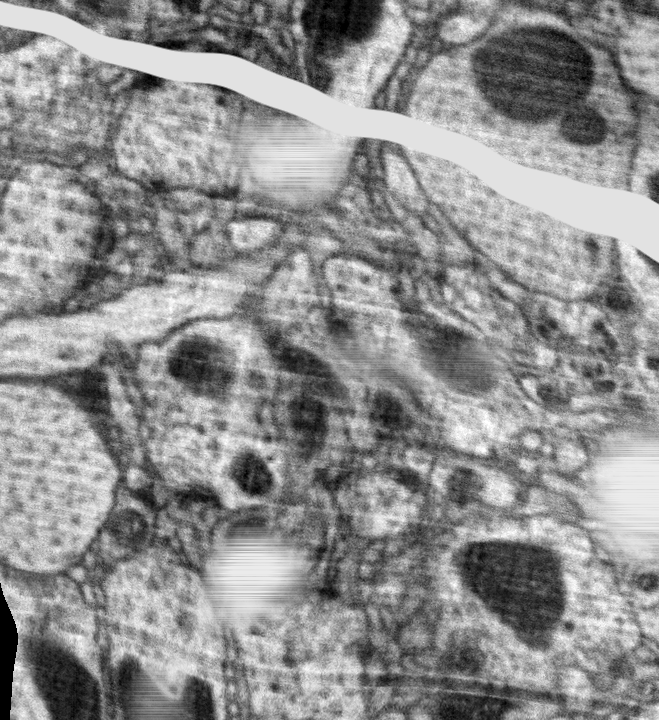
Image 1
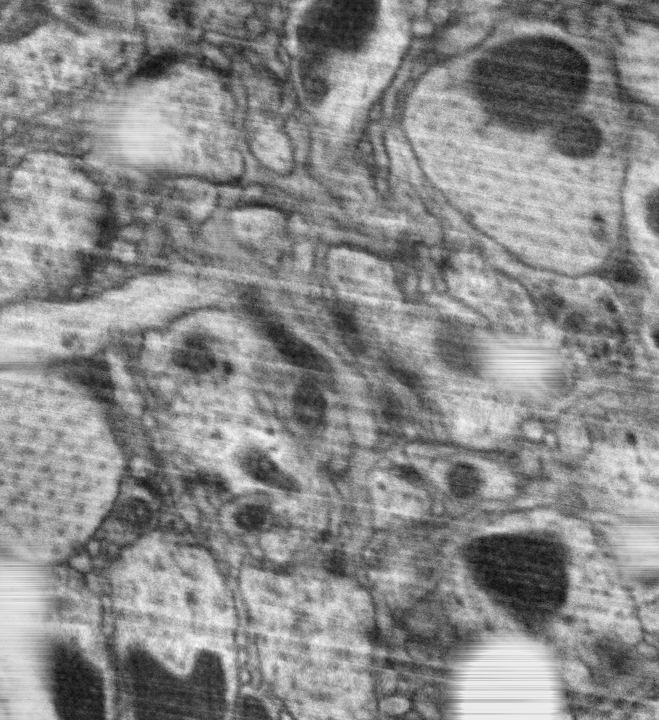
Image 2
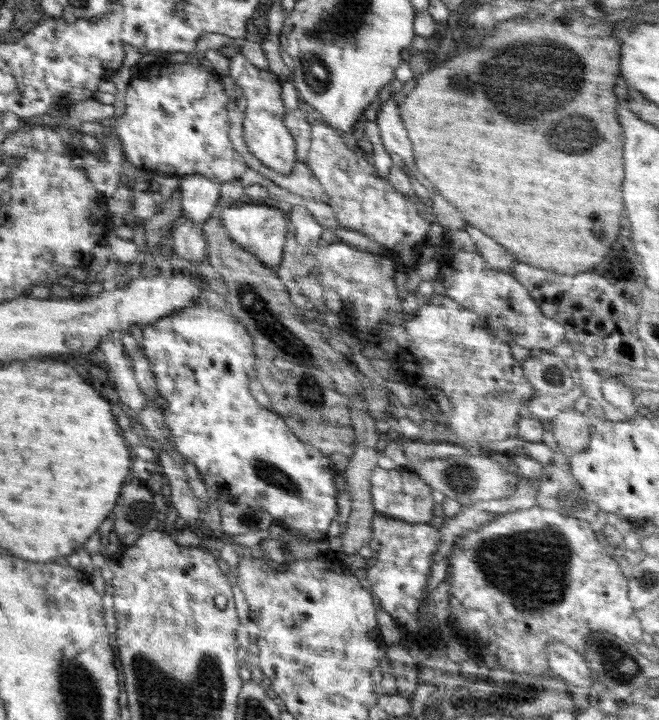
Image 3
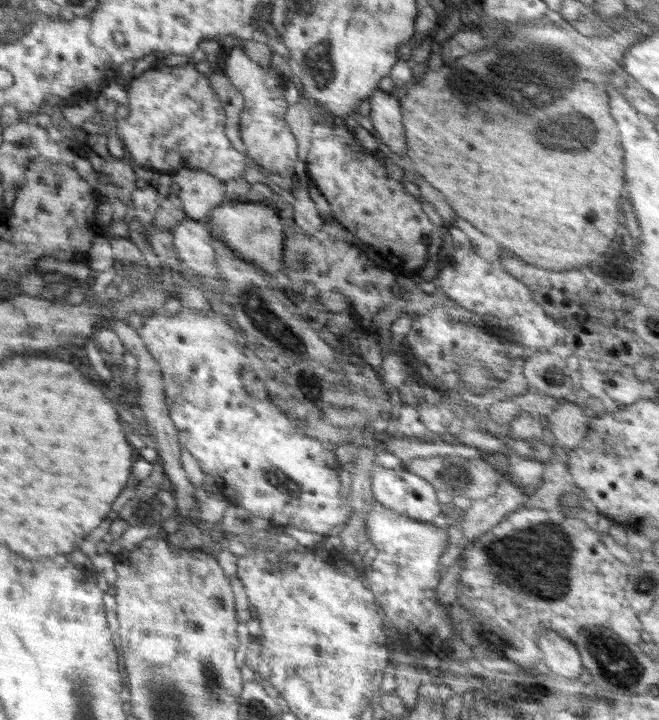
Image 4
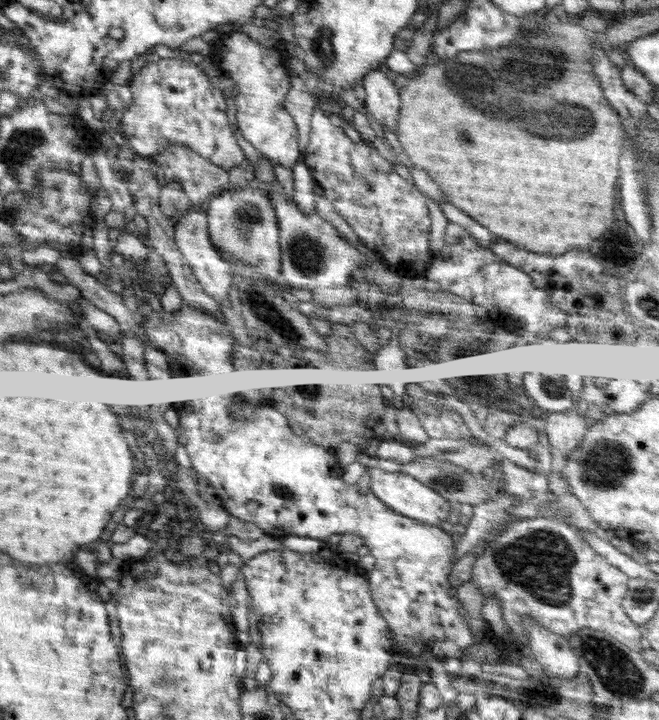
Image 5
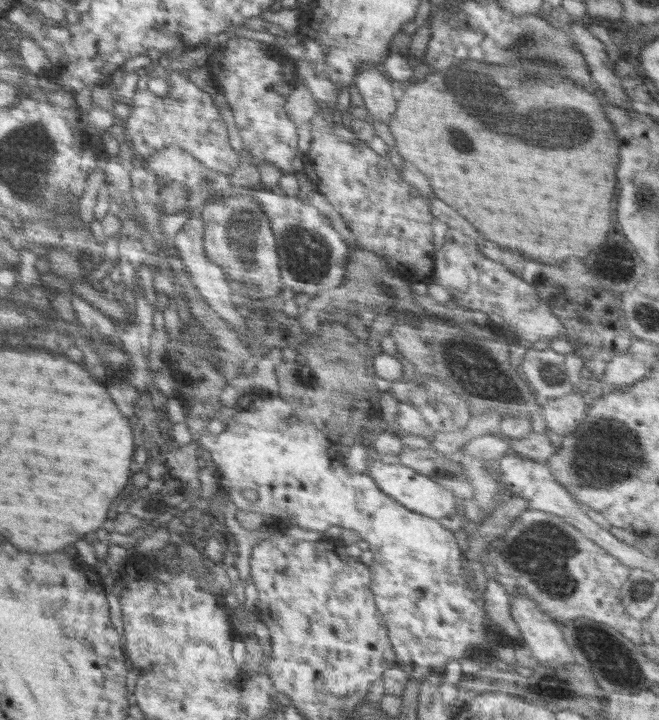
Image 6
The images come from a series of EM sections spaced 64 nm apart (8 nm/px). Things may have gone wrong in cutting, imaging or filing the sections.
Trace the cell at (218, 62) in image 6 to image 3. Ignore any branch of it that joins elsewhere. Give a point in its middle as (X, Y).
(266, 136)

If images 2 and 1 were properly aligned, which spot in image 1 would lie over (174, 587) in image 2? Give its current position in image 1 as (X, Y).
(167, 608)

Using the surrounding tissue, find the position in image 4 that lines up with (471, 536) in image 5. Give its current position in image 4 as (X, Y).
(471, 530)

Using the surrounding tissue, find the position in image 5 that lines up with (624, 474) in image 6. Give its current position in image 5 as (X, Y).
(624, 486)

